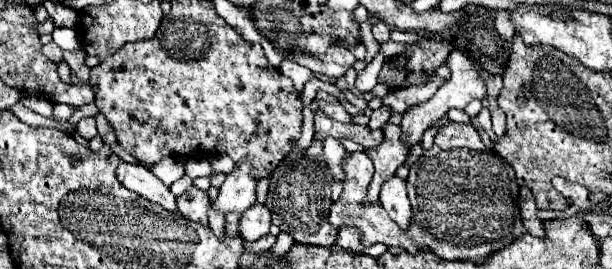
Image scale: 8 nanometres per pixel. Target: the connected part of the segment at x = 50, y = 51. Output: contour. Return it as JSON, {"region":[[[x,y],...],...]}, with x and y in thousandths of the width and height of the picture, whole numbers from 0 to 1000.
{"region":[[[77,164],[77,171],[70,171],[70,201],[74,201],[83,230],[90,230],[90,238],[100,238],[100,230],[103,230],[103,186],[100,186],[93,164]]]}

